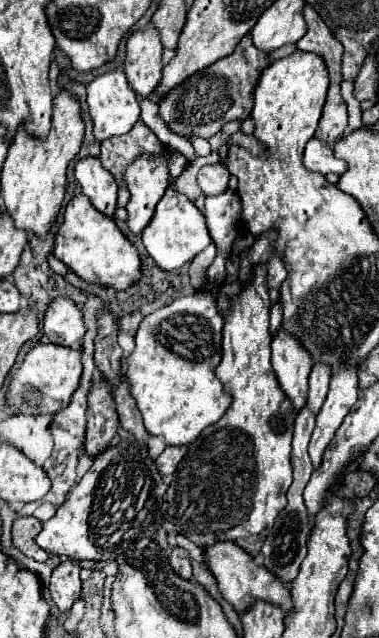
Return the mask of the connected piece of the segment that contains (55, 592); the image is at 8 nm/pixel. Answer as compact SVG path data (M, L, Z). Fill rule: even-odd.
M72 560L60 562L50 578L50 594L60 612L68 612L72 604L80 598L82 580L80 580L80 566Z

